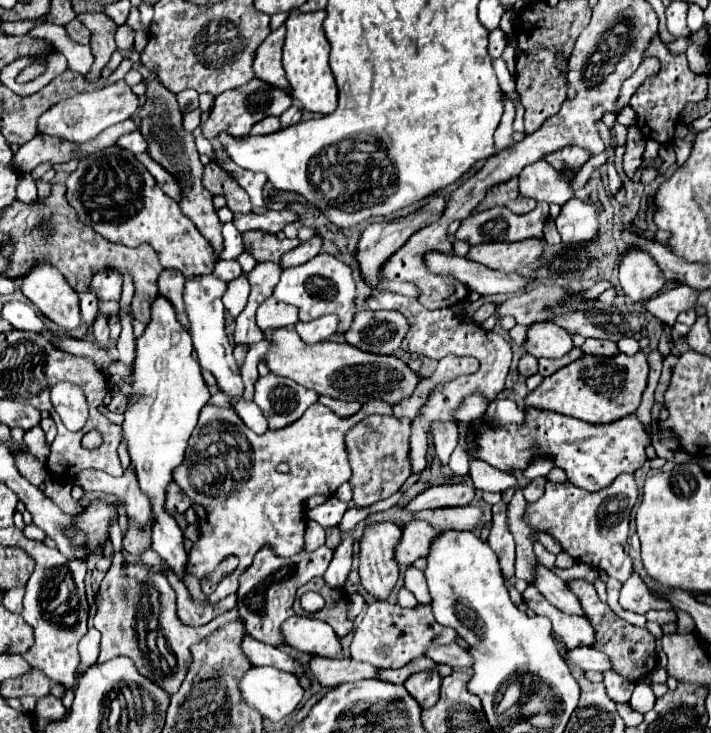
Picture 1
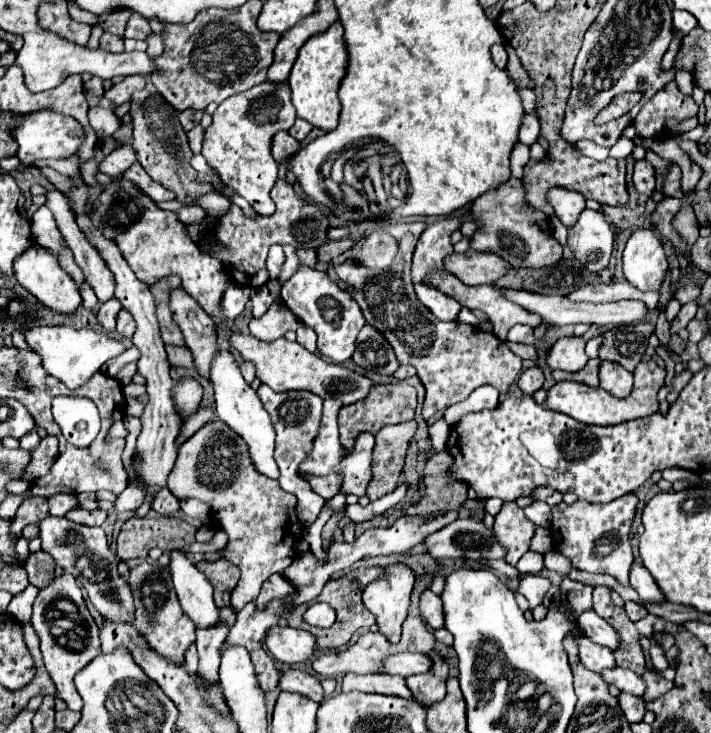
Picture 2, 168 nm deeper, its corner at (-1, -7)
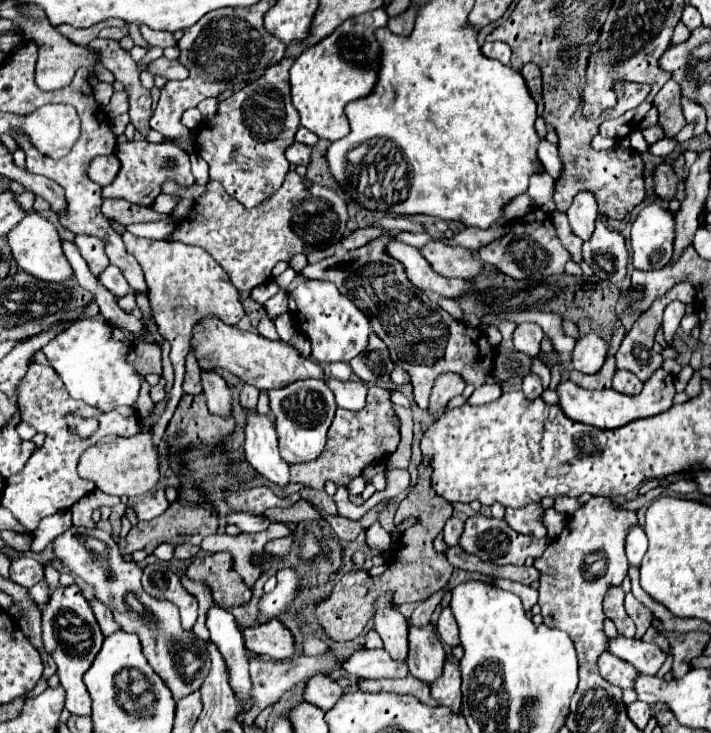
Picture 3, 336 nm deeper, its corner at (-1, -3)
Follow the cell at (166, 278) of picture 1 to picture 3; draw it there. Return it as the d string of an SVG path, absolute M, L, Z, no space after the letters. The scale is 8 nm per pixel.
M201 372L201 384L205 390L203 394L207 396L209 412L221 418L231 418L233 416L233 396L231 396L227 382L215 372Z

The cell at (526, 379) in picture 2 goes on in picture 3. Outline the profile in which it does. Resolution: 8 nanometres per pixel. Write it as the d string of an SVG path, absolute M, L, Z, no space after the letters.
M529 374L523 378L523 392L529 400L535 400L543 394L543 386L541 386L541 378L537 374Z

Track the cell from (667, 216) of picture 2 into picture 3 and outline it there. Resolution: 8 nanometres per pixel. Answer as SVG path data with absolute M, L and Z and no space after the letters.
M677 284L677 288L671 288L665 296L659 296L659 298L649 306L649 310L643 312L641 318L633 324L633 330L623 338L621 348L619 348L617 354L615 354L615 358L617 358L617 368L625 368L625 370L633 372L641 382L647 382L647 380L653 376L653 372L661 368L663 356L653 352L653 338L655 338L655 332L657 332L659 326L661 326L661 318L663 318L665 306L671 304L673 300L683 300L685 304L693 304L695 292L693 292L693 288L689 288L687 284Z

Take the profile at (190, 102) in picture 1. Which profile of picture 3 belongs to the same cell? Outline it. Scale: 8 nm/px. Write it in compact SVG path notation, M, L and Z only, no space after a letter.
M197 108L187 110L187 112L183 114L183 118L181 118L181 124L187 126L189 130L195 130L195 128L201 124L201 114L199 114L199 110L197 110Z

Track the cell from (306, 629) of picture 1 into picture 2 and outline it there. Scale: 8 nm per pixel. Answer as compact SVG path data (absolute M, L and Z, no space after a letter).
M273 626L267 632L265 644L269 652L285 664L307 662L317 648L315 636L291 626Z

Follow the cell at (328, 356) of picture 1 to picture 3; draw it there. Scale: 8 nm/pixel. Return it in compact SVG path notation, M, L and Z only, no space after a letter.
M205 316L193 326L191 352L195 352L195 358L201 370L217 370L217 368L229 370L241 382L255 386L259 392L265 392L271 388L285 388L287 384L293 384L305 378L319 378L319 380L323 378L321 366L311 358L301 356L287 342L281 342L281 340L269 342L259 334L243 332L237 326L229 326L221 322L217 316Z

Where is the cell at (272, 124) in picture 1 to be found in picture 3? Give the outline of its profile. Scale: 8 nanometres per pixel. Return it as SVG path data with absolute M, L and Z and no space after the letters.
M293 144L287 152L287 160L295 166L309 166L311 162L311 148L305 146L305 144Z

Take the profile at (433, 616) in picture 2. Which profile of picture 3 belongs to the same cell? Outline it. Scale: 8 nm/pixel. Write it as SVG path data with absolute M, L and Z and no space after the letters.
M445 608L439 616L439 622L437 622L437 632L441 636L441 640L449 646L459 646L461 640L459 640L459 626L451 614L451 608Z

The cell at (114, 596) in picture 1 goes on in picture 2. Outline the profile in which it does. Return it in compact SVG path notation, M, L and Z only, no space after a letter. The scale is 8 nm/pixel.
M143 562L135 566L129 574L129 588L133 594L135 610L133 610L133 620L129 622L133 628L143 632L141 636L147 640L149 648L163 656L165 660L171 660L177 666L185 664L185 652L195 640L193 624L189 616L179 606L177 594L173 592L173 582L169 576L167 568L161 568L157 562Z

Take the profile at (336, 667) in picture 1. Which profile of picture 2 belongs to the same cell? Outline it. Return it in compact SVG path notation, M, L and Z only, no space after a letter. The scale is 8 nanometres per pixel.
M345 674L341 680L341 692L375 692L375 694L393 694L411 698L411 692L401 676L387 676L387 674Z

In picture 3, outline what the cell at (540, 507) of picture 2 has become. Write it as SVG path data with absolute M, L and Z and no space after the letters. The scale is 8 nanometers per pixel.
M549 508L549 510L545 510L543 520L545 520L545 526L547 526L547 530L549 530L547 538L549 538L549 540L555 540L555 538L561 534L561 530L565 528L565 520L567 520L567 518L565 518L563 514L555 512L553 508Z

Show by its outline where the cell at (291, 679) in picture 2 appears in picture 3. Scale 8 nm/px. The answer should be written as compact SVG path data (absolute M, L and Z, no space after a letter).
M317 674L309 680L307 688L305 688L305 700L315 704L317 708L321 708L323 712L327 712L329 708L333 708L333 704L337 704L337 700L343 696L343 686L339 686L335 680L331 680L329 676Z

